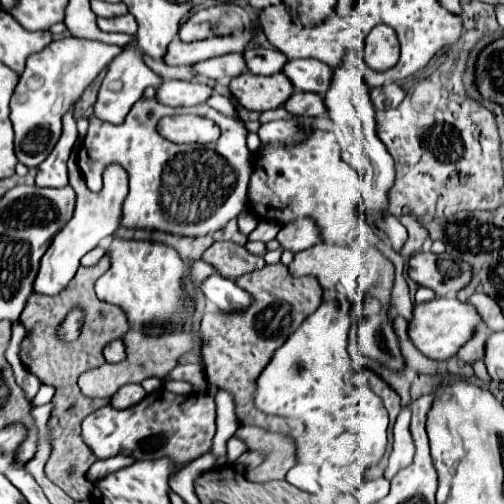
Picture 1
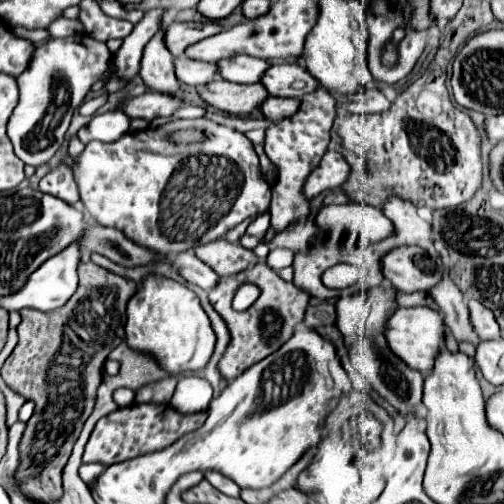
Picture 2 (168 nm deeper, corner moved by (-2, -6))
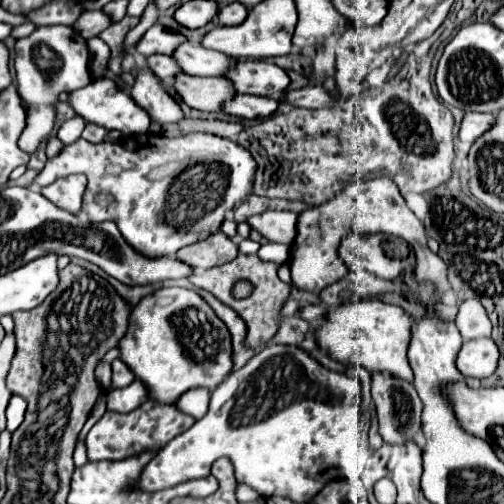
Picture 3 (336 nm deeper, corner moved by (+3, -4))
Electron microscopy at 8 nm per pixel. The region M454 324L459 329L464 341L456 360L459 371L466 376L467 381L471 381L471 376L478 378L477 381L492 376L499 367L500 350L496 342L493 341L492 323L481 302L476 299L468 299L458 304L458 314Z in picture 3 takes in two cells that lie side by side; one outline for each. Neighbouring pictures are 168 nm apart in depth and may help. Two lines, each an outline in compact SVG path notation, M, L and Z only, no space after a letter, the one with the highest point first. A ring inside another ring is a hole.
M468 299L458 304L458 314L454 324L459 329L464 342L492 337L492 323L485 308L476 299Z
M492 337L468 340L463 343L456 364L467 381L478 378L481 381L497 371L500 362L500 350Z

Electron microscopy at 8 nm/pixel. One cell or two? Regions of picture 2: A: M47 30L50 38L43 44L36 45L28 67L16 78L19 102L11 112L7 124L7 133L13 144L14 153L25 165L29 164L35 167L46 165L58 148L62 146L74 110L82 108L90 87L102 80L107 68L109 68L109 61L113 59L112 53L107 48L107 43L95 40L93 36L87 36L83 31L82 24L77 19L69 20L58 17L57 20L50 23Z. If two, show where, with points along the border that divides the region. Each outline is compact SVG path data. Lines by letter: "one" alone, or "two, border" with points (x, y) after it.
A: two, border (83, 31), (65, 37), (50, 37)

